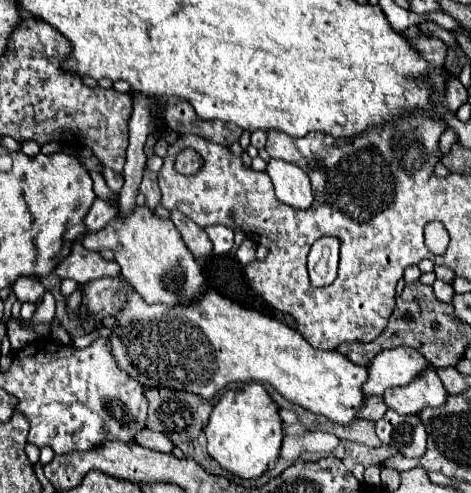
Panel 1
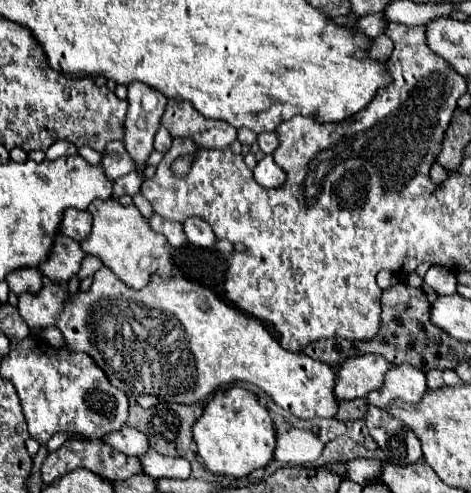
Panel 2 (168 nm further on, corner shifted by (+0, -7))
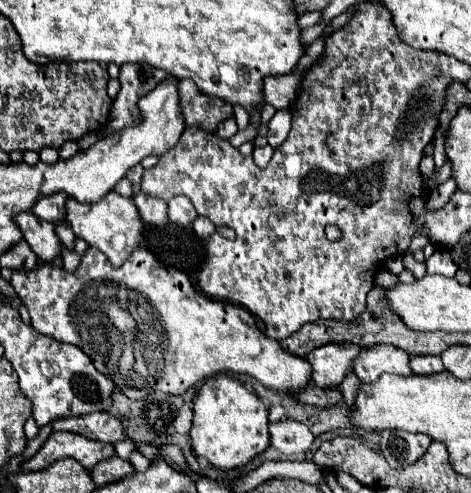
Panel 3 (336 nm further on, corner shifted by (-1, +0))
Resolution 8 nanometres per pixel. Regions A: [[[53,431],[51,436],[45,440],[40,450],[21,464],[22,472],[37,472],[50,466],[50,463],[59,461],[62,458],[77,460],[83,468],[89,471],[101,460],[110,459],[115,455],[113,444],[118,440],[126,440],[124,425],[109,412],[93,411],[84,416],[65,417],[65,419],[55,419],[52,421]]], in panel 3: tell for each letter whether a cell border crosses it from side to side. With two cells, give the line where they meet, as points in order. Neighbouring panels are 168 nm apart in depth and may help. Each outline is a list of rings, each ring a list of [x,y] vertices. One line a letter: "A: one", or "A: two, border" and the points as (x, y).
A: two, border (53, 431), (72, 431), (91, 439), (108, 442), (111, 445)

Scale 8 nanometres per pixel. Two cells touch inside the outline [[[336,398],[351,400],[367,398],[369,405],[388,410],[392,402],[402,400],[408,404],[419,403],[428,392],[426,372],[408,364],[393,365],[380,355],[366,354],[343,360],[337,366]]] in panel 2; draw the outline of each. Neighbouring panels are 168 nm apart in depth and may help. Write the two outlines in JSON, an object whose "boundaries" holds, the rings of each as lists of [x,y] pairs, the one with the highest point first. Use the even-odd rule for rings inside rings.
{"boundaries":[[[[373,354],[343,360],[336,370],[336,386],[333,388],[336,398],[367,398],[371,391],[379,391],[383,387],[387,371],[393,366],[386,358]]],[[[408,364],[394,365],[384,378],[384,385],[379,391],[371,391],[367,395],[369,405],[374,405],[380,409],[388,410],[392,402],[402,400],[408,404],[419,403],[428,392],[426,372],[416,369]]]]}

